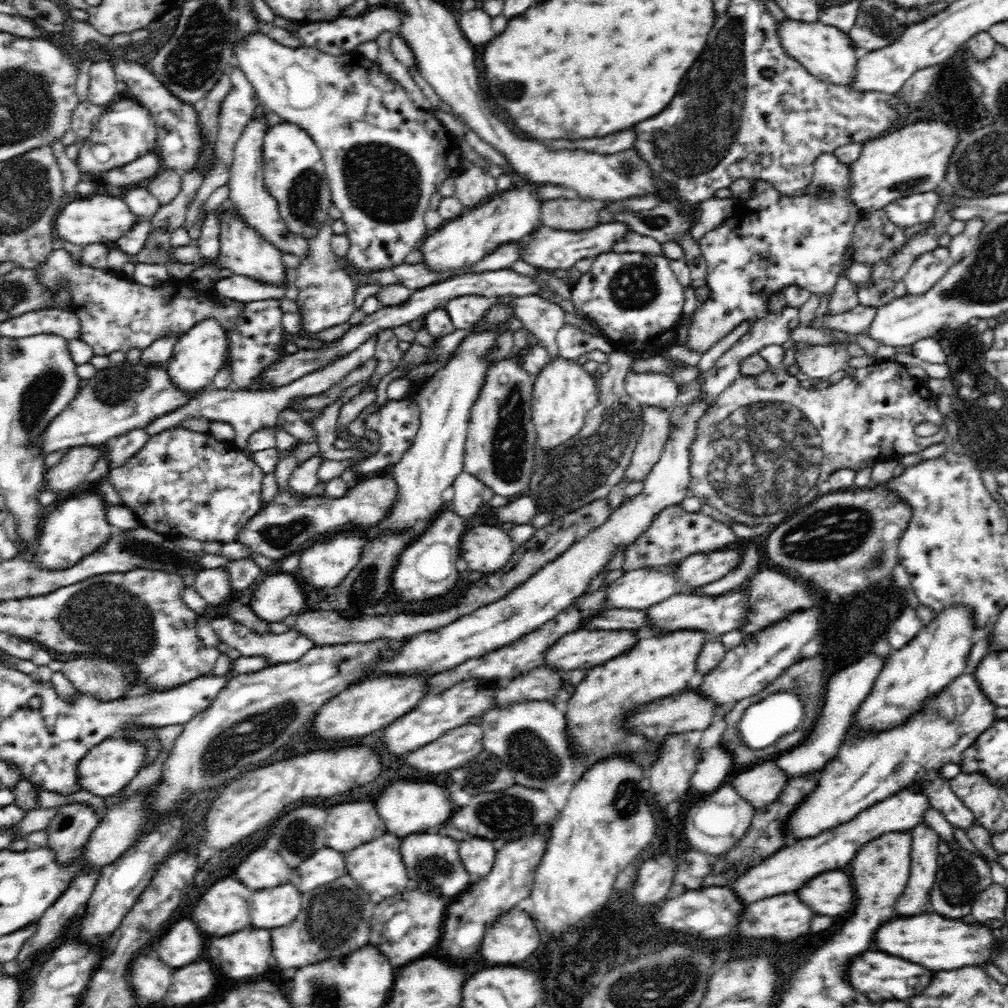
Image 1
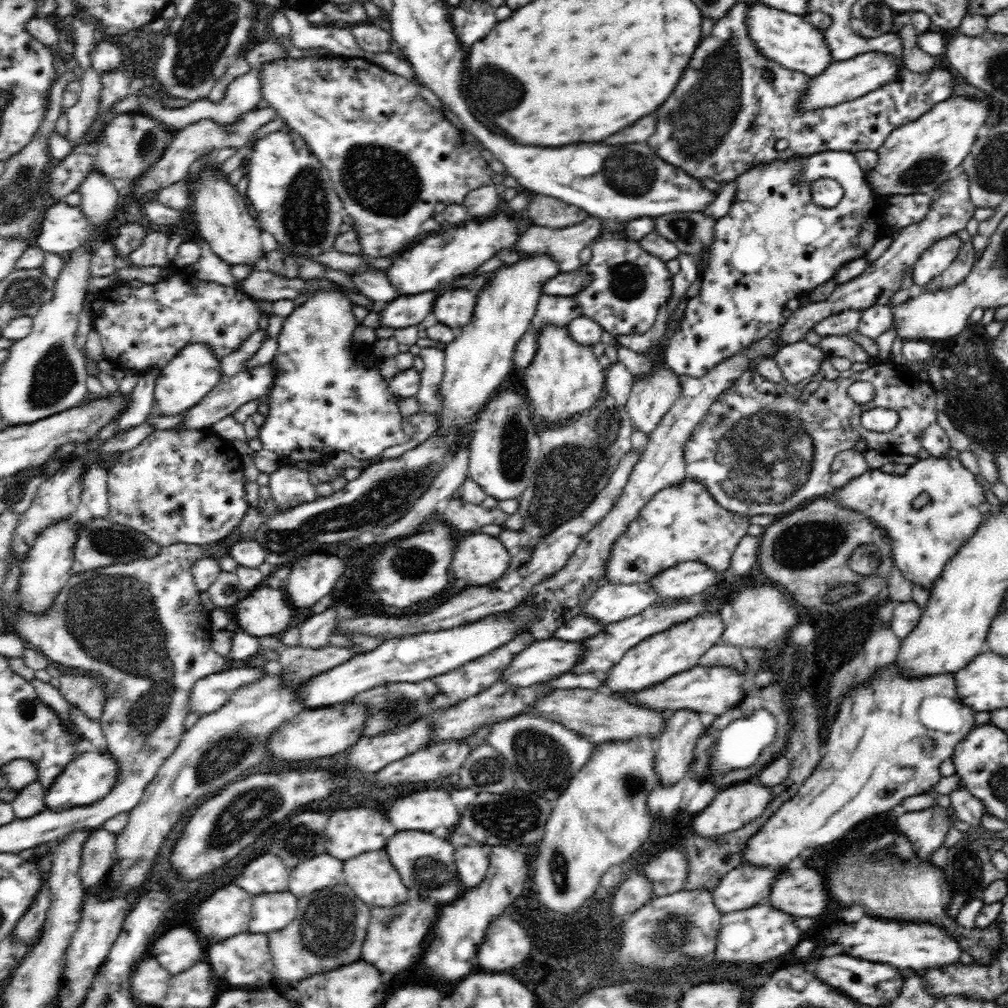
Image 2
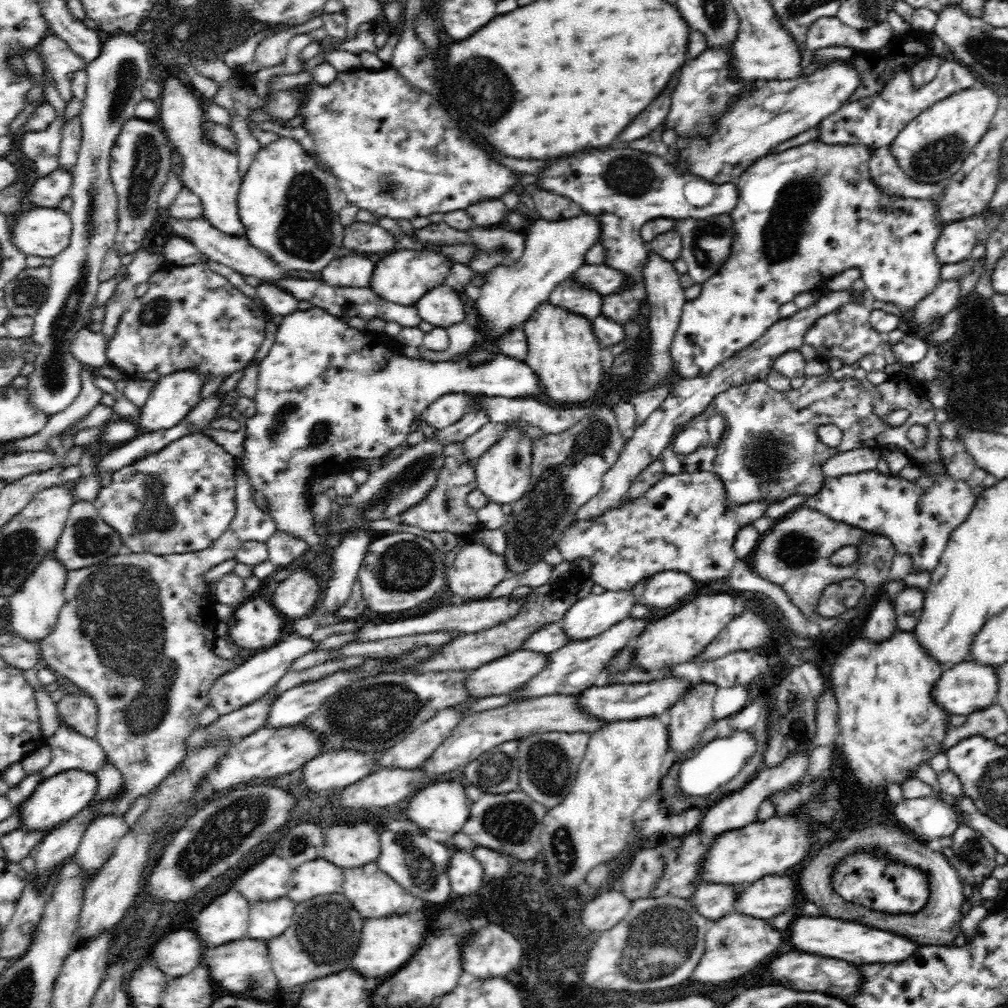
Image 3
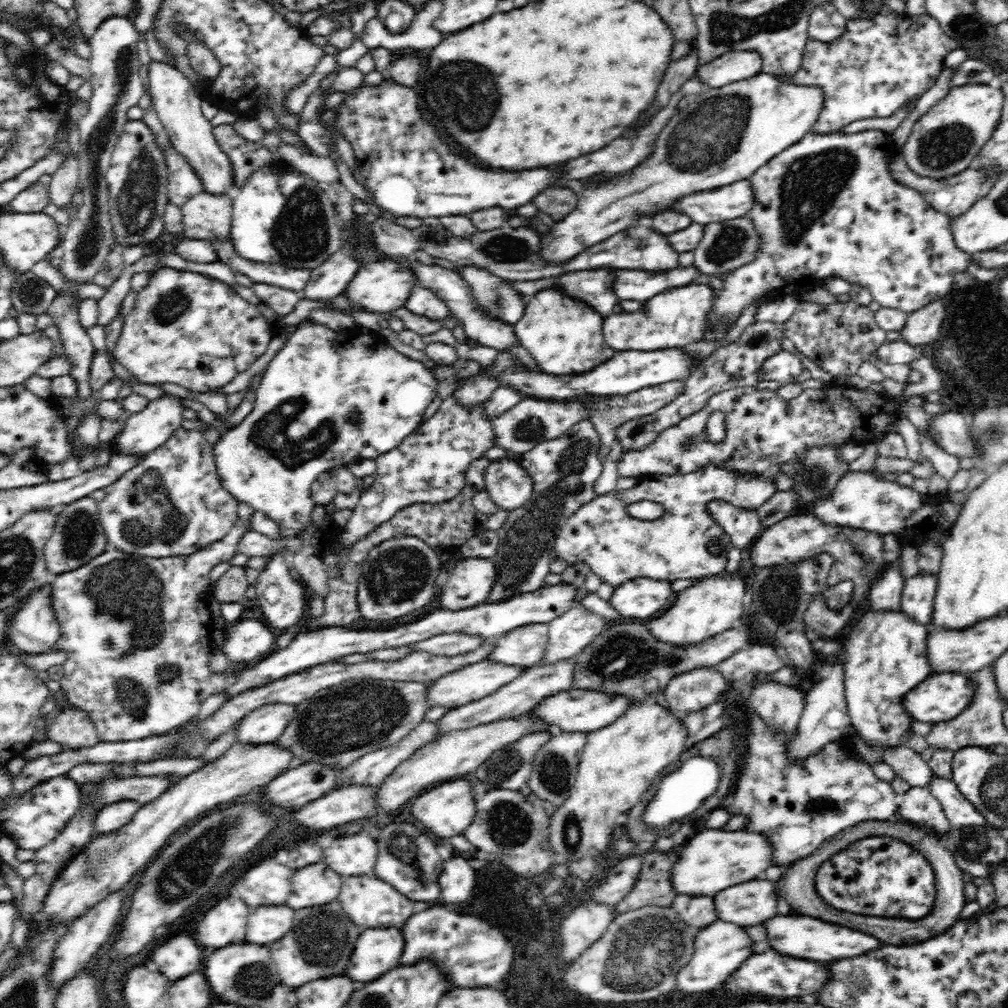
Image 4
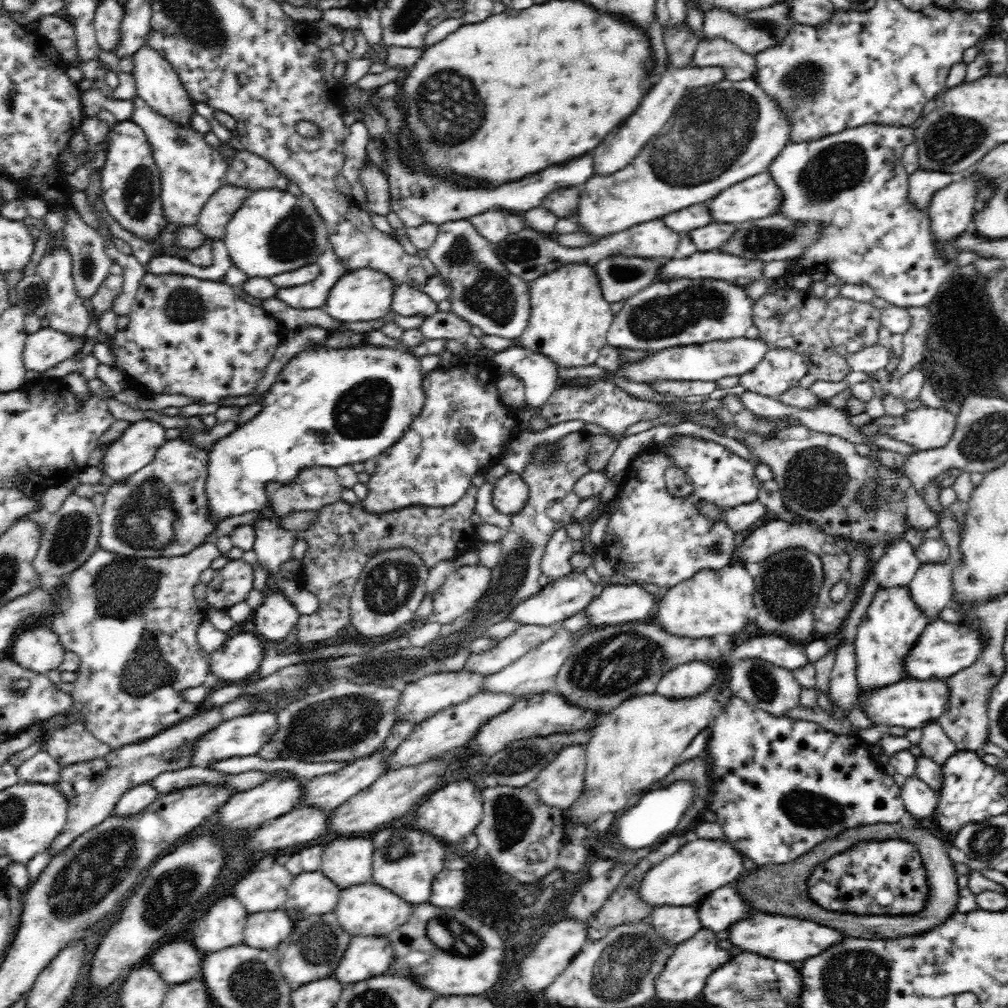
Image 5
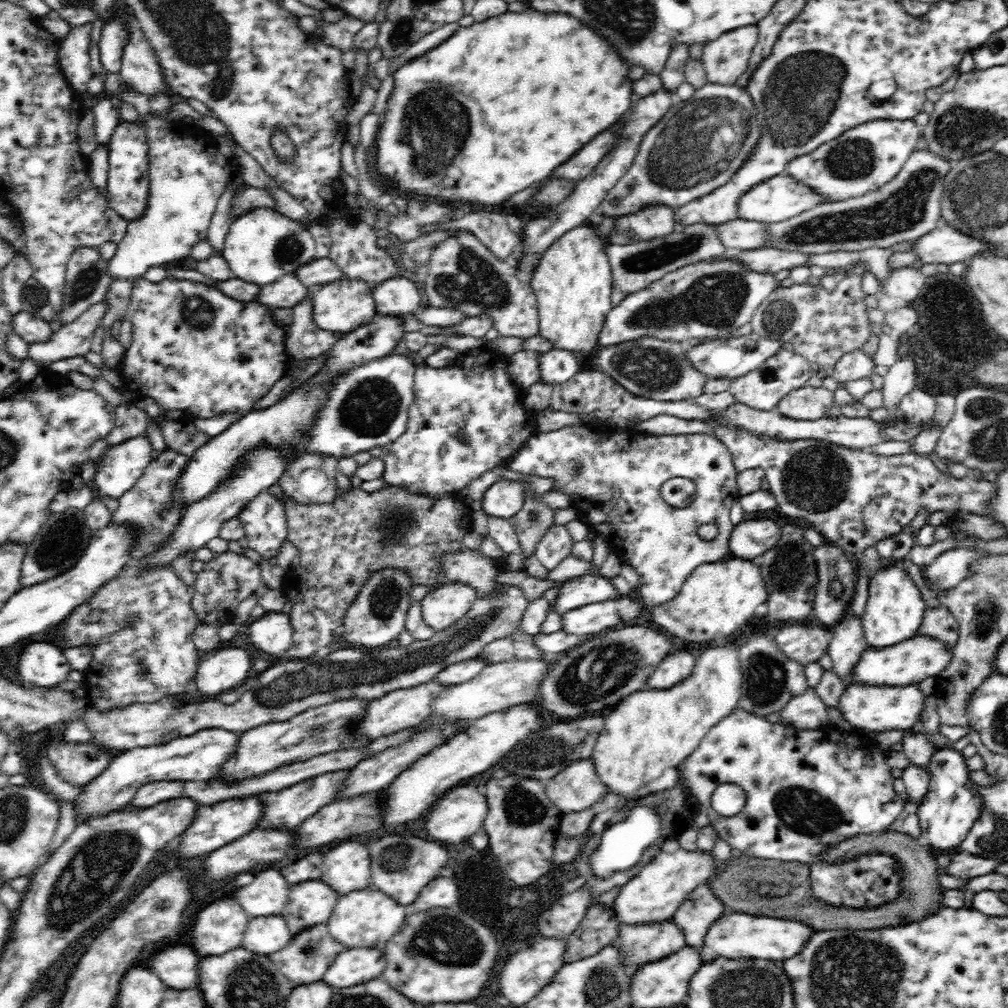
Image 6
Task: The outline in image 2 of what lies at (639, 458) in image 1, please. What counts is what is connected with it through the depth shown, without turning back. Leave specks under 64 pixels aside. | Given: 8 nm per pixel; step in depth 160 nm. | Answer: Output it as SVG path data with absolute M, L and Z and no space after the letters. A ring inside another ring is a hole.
M662 336L656 344L652 344L652 348L642 352L644 357L650 359L650 370L646 374L633 376L631 393L624 406L635 428L640 432L645 432L648 436L656 430L661 418L670 410L670 407L678 400L682 392L679 374L672 372L663 360L665 348Z

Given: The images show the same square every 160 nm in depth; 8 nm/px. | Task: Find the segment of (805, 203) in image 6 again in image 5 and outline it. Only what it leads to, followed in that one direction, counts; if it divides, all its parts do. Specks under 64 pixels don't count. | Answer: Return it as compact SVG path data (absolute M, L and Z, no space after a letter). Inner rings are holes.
M767 170L729 186L708 203L715 222L739 223L757 221L759 218L781 214L783 192L781 192L778 183Z

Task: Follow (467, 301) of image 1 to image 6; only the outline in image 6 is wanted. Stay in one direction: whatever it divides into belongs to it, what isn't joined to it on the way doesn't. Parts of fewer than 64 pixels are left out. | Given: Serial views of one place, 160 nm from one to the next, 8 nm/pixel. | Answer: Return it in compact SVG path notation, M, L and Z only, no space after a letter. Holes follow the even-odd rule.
M394 276L370 288L374 309L382 314L410 314L418 310L420 293L414 281Z

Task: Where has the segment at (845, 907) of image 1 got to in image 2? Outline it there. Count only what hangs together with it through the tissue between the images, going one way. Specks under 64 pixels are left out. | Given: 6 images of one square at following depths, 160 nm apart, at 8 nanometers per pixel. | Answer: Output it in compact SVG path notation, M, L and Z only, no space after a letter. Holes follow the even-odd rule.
M796 864L776 874L765 901L792 918L819 919L830 904L824 879L816 870Z

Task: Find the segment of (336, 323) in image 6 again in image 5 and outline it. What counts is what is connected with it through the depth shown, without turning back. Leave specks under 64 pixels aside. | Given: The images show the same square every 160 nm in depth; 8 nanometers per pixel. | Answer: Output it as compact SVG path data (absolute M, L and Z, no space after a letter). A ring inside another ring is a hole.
M370 267L347 272L338 278L338 282L330 288L328 298L324 302L324 309L332 319L344 324L376 320L391 312L390 304L392 304L392 290L394 288L392 279Z

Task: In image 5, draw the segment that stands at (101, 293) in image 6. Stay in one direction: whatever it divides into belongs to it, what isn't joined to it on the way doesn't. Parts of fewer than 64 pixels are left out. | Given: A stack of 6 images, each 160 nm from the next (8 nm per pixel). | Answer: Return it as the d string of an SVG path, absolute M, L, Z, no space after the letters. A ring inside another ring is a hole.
M72 206L67 212L66 226L66 249L71 256L71 271L72 280L74 283L74 288L76 289L76 294L82 302L94 296L96 289L102 284L102 281L110 274L110 269L113 260L108 256L106 243L101 234L97 233L95 230L87 226L76 208Z

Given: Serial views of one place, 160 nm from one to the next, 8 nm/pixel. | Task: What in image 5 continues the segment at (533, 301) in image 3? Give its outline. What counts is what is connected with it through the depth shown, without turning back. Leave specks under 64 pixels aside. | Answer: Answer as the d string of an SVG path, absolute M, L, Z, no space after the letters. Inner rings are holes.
M753 78L741 81L722 79L716 84L692 89L680 100L662 130L650 138L632 163L614 174L592 176L580 187L576 220L584 226L586 234L609 236L688 206L709 202L729 186L767 171L787 145L788 136L788 119Z

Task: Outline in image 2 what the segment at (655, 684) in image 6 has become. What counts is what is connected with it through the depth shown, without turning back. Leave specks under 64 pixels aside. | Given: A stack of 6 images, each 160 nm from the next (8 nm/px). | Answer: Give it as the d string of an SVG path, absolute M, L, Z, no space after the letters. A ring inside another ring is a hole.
M680 709L667 714L665 726L656 742L655 771L659 782L678 782L686 776L688 765L694 758L693 752L696 740L700 738L704 729L700 712L690 709Z

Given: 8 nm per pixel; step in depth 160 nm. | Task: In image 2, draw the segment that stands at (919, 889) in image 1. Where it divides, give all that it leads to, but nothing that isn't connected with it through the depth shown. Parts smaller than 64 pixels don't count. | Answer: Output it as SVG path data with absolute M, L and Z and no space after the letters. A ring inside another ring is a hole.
M937 805L924 810L910 810L896 819L897 831L906 834L919 860L929 860L944 844L944 837L952 827L946 808Z

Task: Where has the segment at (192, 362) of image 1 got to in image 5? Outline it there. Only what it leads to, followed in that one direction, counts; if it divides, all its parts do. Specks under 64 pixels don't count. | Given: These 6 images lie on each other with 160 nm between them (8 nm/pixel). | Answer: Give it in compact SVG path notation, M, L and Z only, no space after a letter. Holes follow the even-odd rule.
M154 420L132 423L120 438L108 444L103 458L104 475L118 484L150 465L165 444L164 431L165 428Z

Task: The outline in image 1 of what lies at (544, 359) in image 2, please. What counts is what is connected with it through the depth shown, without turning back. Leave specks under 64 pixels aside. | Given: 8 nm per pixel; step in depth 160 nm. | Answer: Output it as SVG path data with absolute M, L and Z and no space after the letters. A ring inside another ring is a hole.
M561 354L546 362L536 374L532 392L532 416L538 438L538 451L550 451L560 447L584 426L589 410L598 404L599 390L595 375L586 371L583 364L568 360Z

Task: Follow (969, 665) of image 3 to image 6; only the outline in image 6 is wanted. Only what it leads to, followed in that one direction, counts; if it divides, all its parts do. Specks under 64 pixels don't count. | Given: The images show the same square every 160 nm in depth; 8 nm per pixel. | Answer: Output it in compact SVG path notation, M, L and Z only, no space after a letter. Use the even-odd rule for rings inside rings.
M852 684L845 686L836 709L844 720L858 731L874 731L912 729L915 722L921 718L924 706L924 694L917 685L908 686L870 686Z

